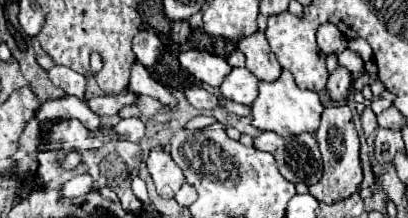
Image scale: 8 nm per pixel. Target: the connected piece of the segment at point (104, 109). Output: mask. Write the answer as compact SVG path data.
M133 92L127 94L109 94L109 96L91 96L87 98L87 106L97 114L97 116L111 116L117 114L123 106L127 104L135 104L137 96Z

